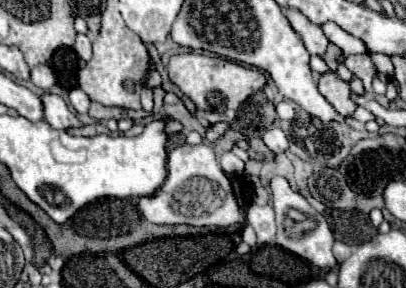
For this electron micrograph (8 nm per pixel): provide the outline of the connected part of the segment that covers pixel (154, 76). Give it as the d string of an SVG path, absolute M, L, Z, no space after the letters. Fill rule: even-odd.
M150 60L149 70L145 72L145 84L150 88L154 88L156 86L162 85L162 82L163 80L160 73L157 71L152 61Z

